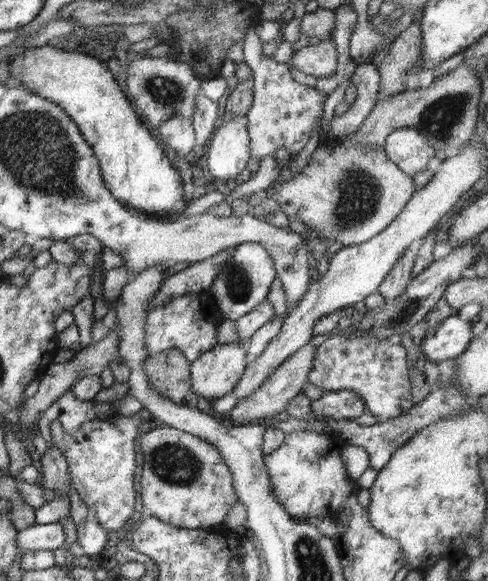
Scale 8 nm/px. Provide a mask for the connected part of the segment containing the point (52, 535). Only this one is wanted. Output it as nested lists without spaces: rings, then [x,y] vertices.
[[[60,522],[49,523],[48,525],[35,523],[22,531],[18,531],[18,535],[16,535],[18,551],[22,549],[24,553],[36,550],[54,551],[64,541],[66,541],[66,533]]]

